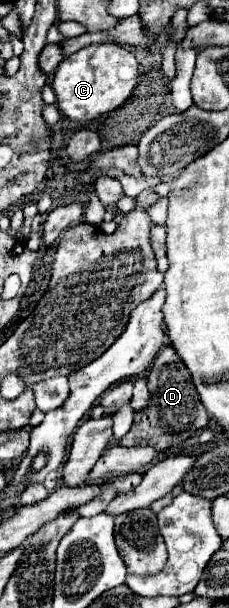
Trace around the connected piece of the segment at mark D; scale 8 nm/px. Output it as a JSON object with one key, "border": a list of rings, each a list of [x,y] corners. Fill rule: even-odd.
{"border":[[[165,347],[157,357],[155,363],[151,367],[151,373],[147,377],[149,383],[149,405],[139,413],[135,413],[135,421],[133,427],[129,429],[129,433],[119,441],[123,447],[143,447],[149,445],[153,447],[157,453],[163,453],[171,447],[181,445],[183,441],[187,441],[187,437],[175,437],[177,433],[183,431],[199,431],[203,427],[207,427],[209,423],[209,413],[205,411],[197,389],[193,385],[193,379],[189,375],[189,371],[185,369],[185,365],[181,363],[179,355],[171,349]]]}

